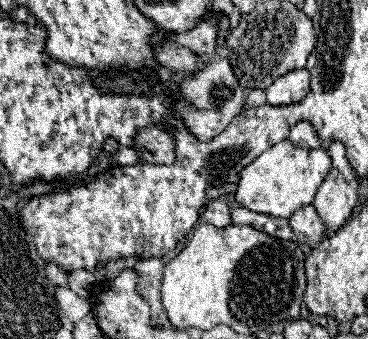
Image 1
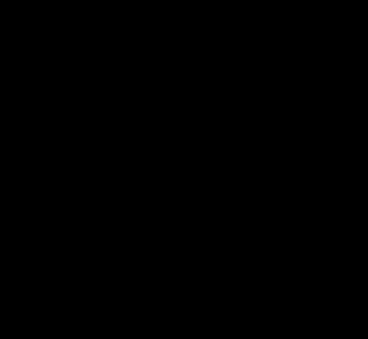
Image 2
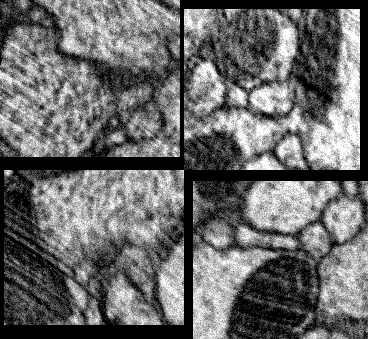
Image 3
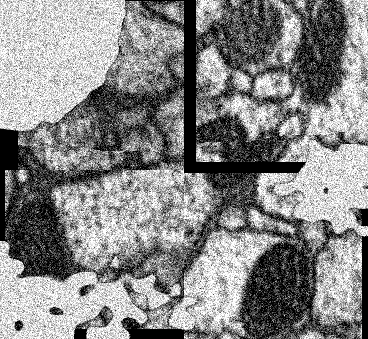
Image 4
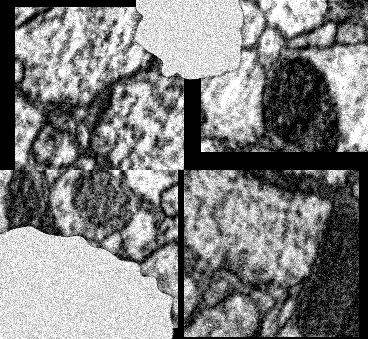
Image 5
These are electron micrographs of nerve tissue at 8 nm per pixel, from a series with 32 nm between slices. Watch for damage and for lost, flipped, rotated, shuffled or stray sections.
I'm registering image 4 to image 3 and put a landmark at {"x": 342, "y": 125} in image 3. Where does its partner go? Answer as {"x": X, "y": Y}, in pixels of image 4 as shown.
{"x": 340, "y": 104}

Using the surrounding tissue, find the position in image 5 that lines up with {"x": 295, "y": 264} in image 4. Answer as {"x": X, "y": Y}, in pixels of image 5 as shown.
{"x": 286, "y": 79}

